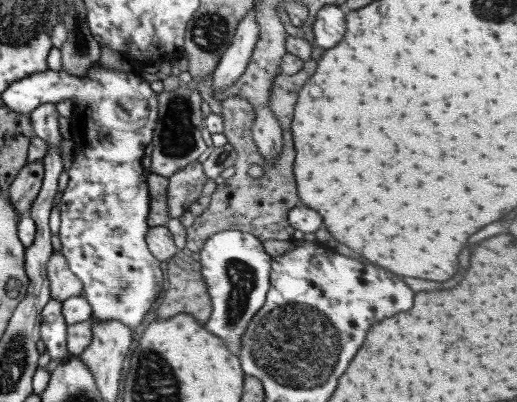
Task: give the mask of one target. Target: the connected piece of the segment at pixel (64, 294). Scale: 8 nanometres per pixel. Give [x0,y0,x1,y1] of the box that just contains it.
[46,251,83,302]

